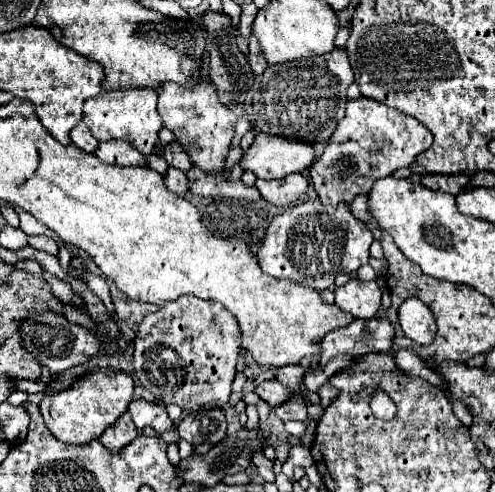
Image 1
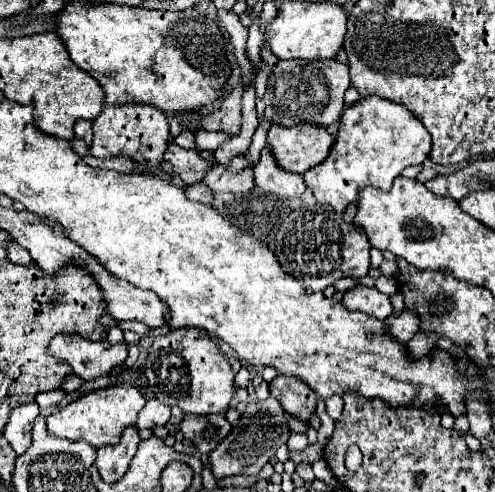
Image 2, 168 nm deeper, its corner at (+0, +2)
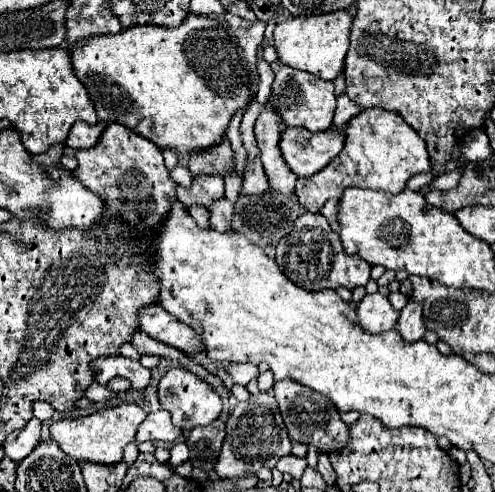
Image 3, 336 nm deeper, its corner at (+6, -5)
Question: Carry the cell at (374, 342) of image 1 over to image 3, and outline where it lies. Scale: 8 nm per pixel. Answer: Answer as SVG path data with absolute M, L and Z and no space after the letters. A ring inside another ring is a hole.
M411 300L399 316L397 322L397 332L407 340L407 342L415 342L419 338L423 338L425 334L425 322L423 322L423 308L419 302Z

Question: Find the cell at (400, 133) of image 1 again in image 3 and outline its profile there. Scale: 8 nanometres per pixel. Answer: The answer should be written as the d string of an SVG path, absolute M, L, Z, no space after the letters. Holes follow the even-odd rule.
M381 108L363 110L361 114L349 120L349 128L345 130L345 134L345 148L337 156L337 160L333 160L333 164L327 164L321 172L317 172L317 176L303 178L295 186L295 196L299 204L309 212L319 212L319 208L327 200L337 200L349 186L385 190L391 194L403 192L411 176L431 170L431 160L425 142L409 124L401 120L399 114Z

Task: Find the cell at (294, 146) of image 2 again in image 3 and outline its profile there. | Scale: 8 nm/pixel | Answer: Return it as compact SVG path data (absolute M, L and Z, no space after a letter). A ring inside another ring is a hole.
M287 128L281 136L279 146L289 168L299 178L307 178L323 170L343 150L345 132L309 132L305 128Z

